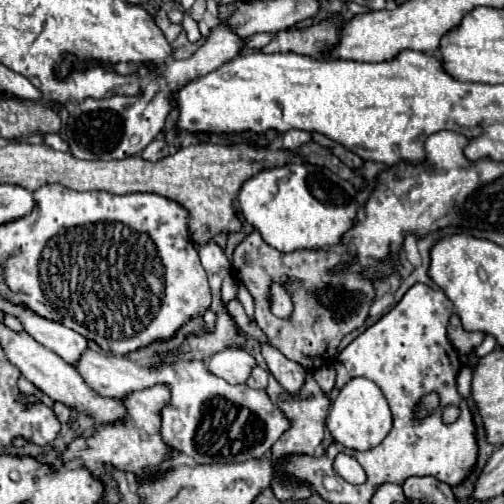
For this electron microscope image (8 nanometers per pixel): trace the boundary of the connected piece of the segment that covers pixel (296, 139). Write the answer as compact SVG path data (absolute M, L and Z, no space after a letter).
M290 130L290 132L286 132L282 136L282 148L298 150L302 144L306 144L310 140L312 140L312 136L308 132L304 132L304 130Z

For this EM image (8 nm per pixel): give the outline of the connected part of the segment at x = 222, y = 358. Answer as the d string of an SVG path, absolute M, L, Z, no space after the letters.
M224 348L212 354L206 364L210 374L224 378L230 384L244 384L250 370L256 366L256 360L242 348Z

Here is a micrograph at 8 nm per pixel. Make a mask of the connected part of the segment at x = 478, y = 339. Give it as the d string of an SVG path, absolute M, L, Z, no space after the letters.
M456 314L450 318L450 324L448 324L448 340L454 344L454 348L460 354L466 354L466 352L474 350L476 346L480 346L484 338L486 338L484 332L468 332L468 330L464 330L462 324L460 324L460 318Z

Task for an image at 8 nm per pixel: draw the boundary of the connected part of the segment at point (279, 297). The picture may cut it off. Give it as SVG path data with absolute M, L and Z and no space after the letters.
M274 284L270 288L270 302L272 302L272 312L276 316L280 316L280 318L288 318L290 316L292 300L290 300L290 294L282 286Z

